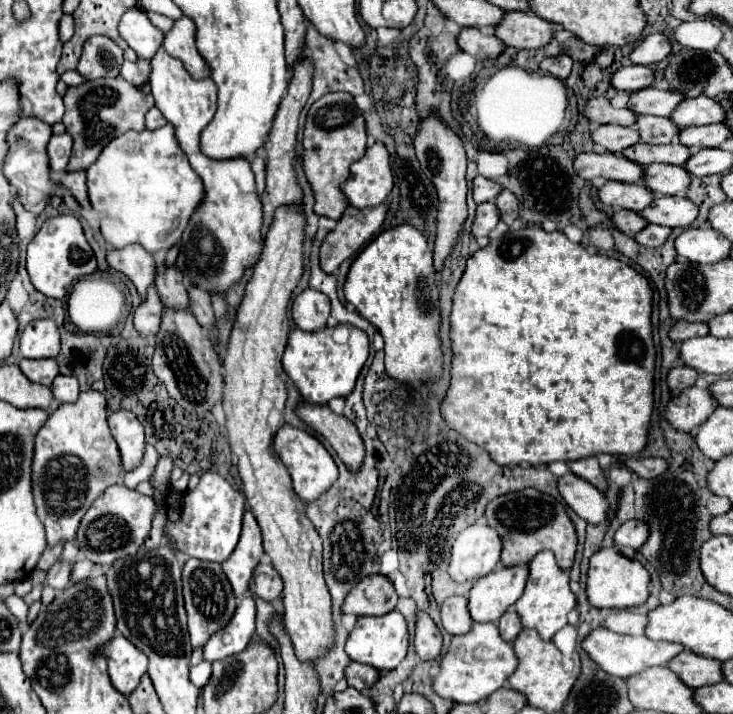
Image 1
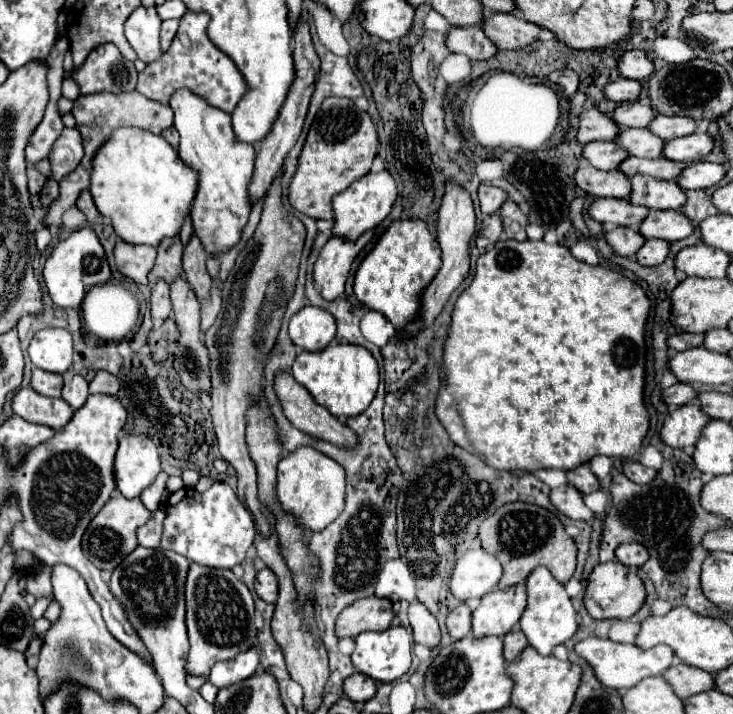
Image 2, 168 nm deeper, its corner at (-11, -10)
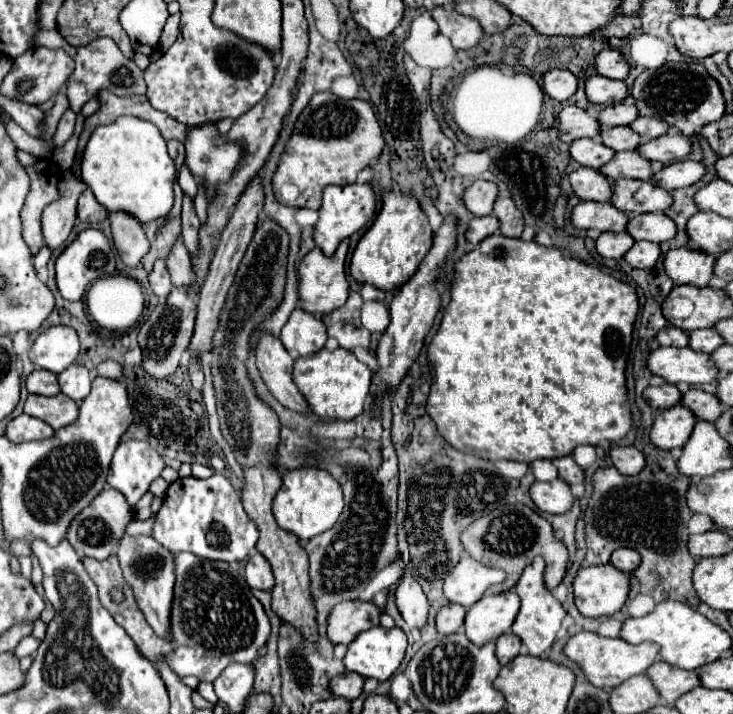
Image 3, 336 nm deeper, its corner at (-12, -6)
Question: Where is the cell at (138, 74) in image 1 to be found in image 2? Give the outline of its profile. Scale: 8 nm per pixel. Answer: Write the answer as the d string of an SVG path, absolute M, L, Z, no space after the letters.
M187 12L181 18L179 24L179 34L187 34L189 36L189 46L183 46L179 40L179 34L175 36L171 48L165 52L163 58L159 58L157 62L147 64L147 68L139 74L139 82L137 82L137 90L157 102L169 104L169 96L173 90L177 88L189 88L195 94L207 98L209 104L225 110L225 112L233 112L235 104L241 100L241 96L247 90L247 84L243 80L243 76L239 74L237 66L231 62L229 56L225 56L221 50L217 50L209 38L207 38L207 24L209 24L209 16L205 12Z

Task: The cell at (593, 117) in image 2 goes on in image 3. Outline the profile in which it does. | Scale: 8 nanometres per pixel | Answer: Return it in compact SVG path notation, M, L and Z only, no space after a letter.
M570 104L564 106L558 114L558 138L566 144L578 140L578 138L598 138L600 124L596 124L596 118L588 116L586 110Z

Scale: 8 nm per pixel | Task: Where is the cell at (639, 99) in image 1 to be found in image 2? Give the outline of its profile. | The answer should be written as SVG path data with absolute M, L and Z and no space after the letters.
M627 102L615 108L613 120L621 128L643 128L657 116L657 110L653 110L649 104L643 102Z

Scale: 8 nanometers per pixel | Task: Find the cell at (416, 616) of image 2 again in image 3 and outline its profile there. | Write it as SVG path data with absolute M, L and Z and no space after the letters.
M406 572L396 588L396 608L410 628L422 628L426 624L428 600L420 584Z

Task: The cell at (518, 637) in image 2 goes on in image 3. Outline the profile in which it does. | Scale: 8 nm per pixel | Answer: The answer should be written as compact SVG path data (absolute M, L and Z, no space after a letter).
M512 632L502 634L502 636L496 640L496 658L498 658L498 662L500 662L502 666L508 664L512 658L518 656L520 646L522 646L522 642L520 642L518 636L514 636Z

